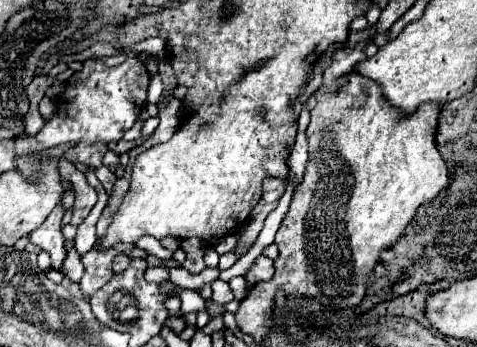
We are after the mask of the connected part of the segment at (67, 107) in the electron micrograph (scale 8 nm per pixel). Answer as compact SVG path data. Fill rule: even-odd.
M90 58L82 62L82 70L74 72L70 76L70 80L66 82L66 90L62 92L62 100L64 104L59 102L56 108L56 116L52 120L46 120L44 128L36 134L36 136L28 136L26 132L20 134L16 138L16 154L24 156L24 154L38 154L44 150L50 150L54 146L60 144L68 144L68 150L64 152L64 156L76 164L76 162L84 162L86 166L102 166L102 156L106 154L106 146L110 140L120 140L122 134L126 130L132 128L132 124L136 122L136 118L140 116L140 112L146 106L146 90L150 84L150 74L146 70L146 66L140 60L126 60L122 64L118 64L118 68L110 68L106 66L100 58Z

